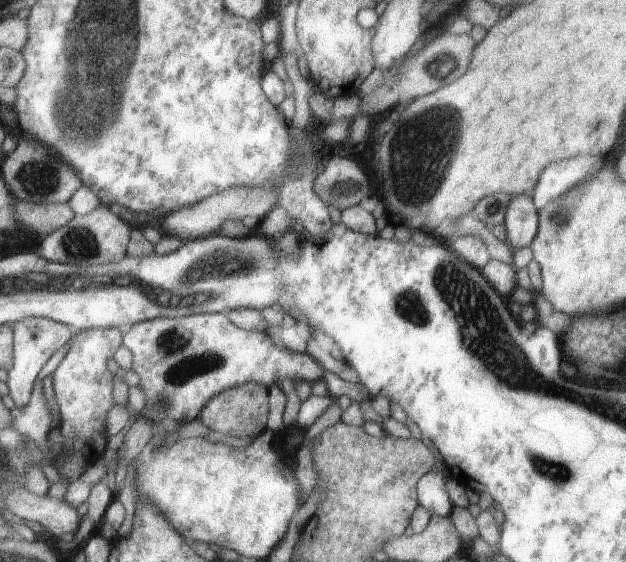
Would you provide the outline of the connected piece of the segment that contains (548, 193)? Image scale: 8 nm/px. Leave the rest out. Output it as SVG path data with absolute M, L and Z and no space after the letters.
M602 155L579 156L551 162L549 166L545 166L545 170L541 170L533 190L532 199L537 210L561 198L563 194L585 182L587 176L593 176L601 168L603 168Z

